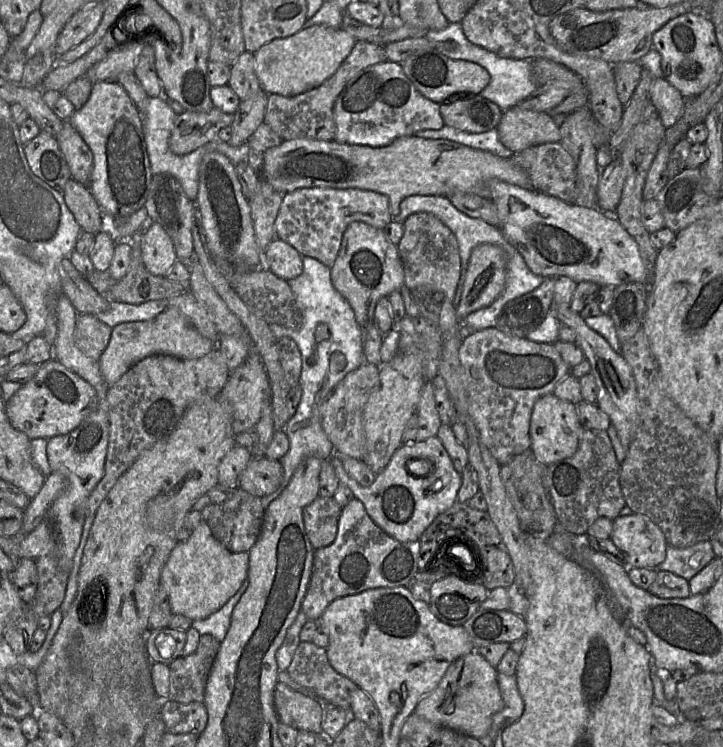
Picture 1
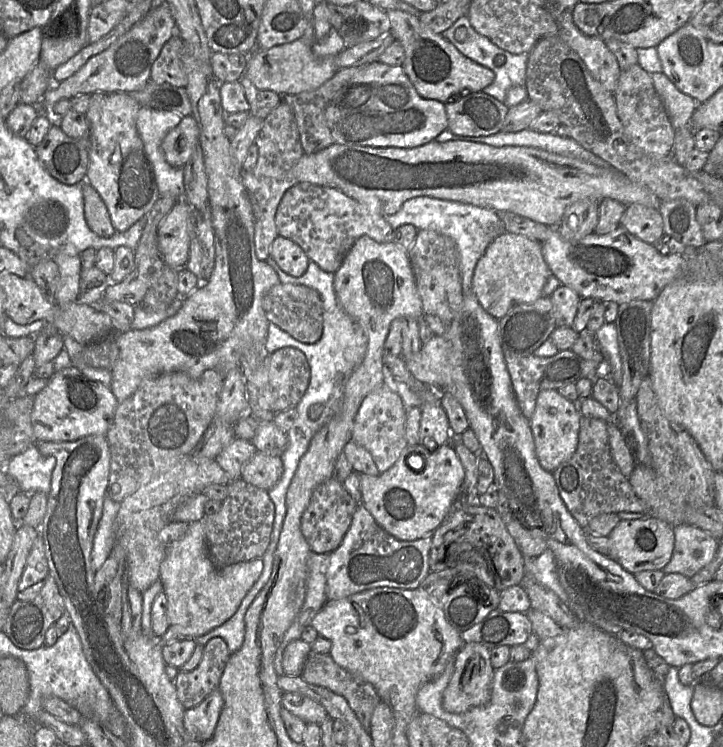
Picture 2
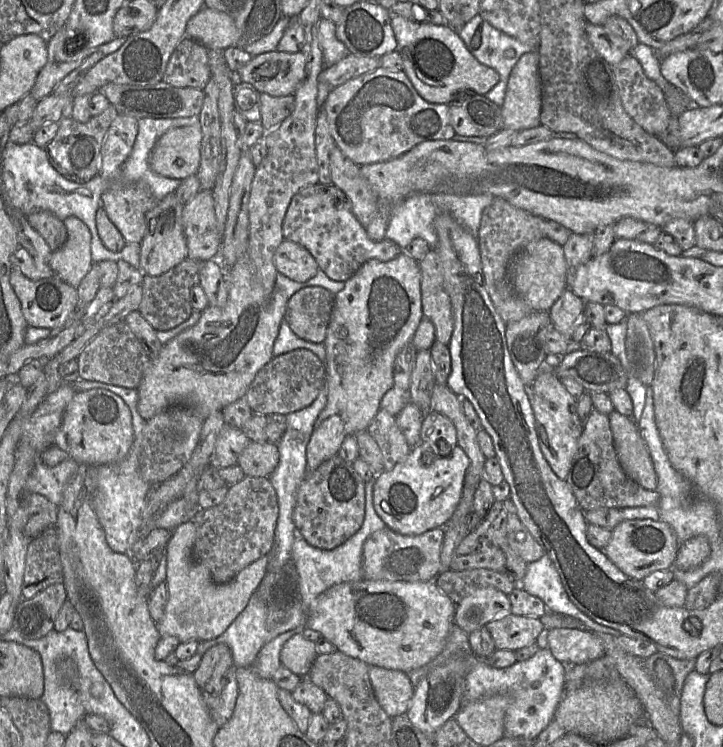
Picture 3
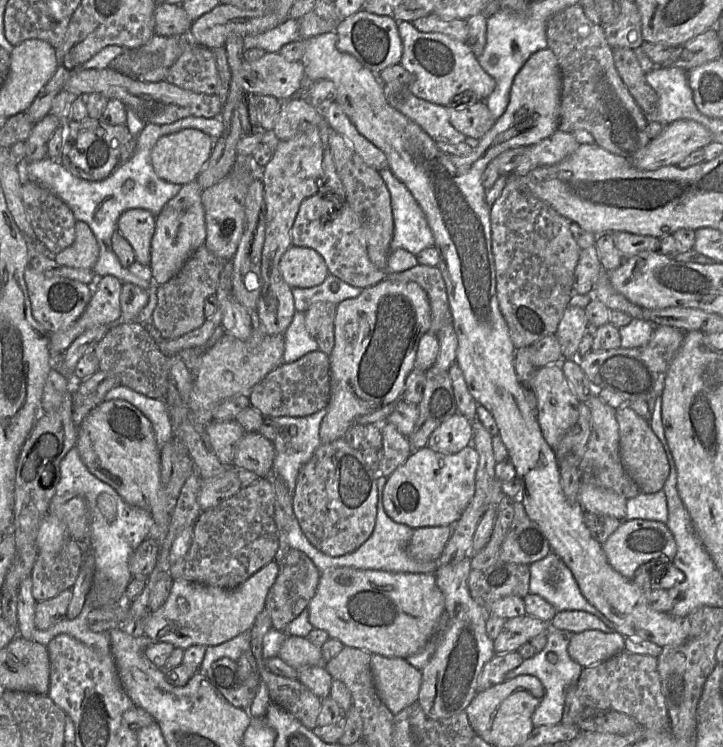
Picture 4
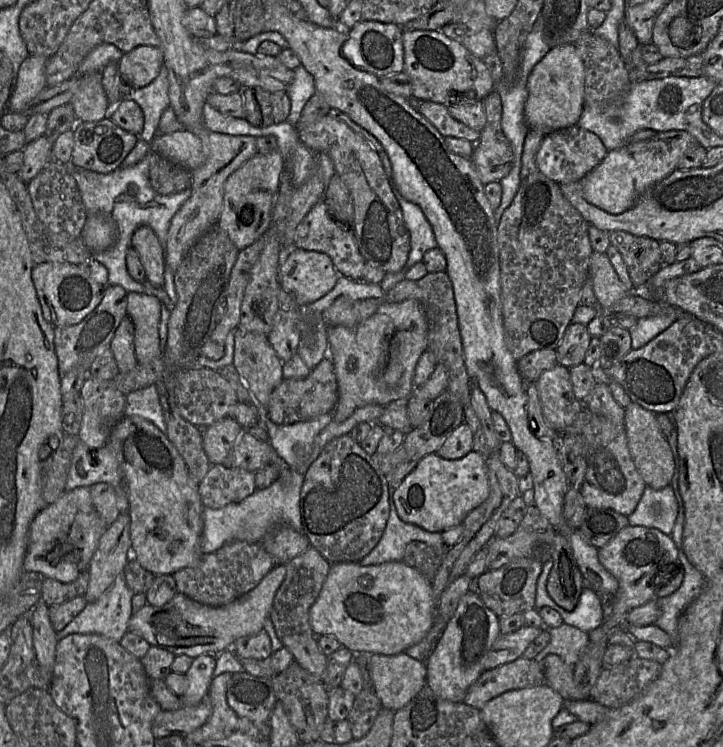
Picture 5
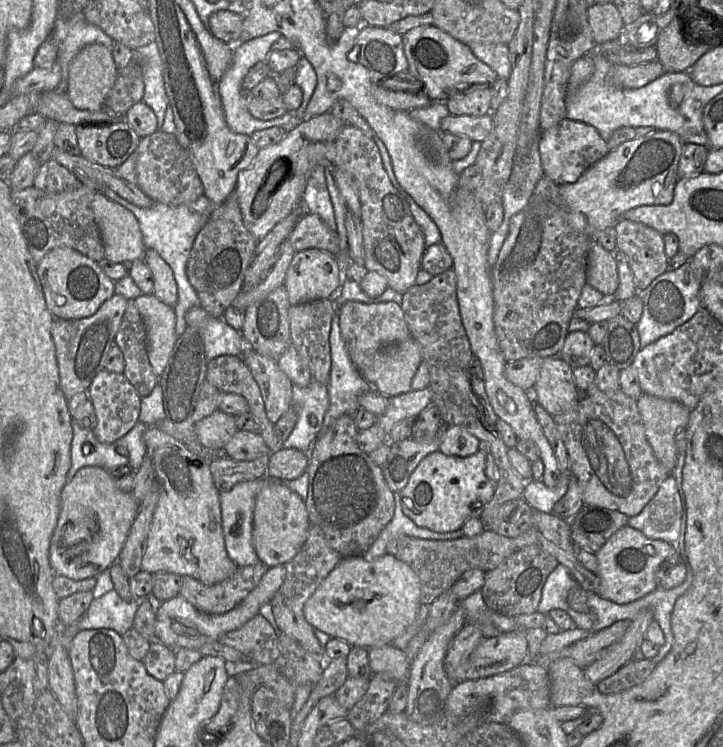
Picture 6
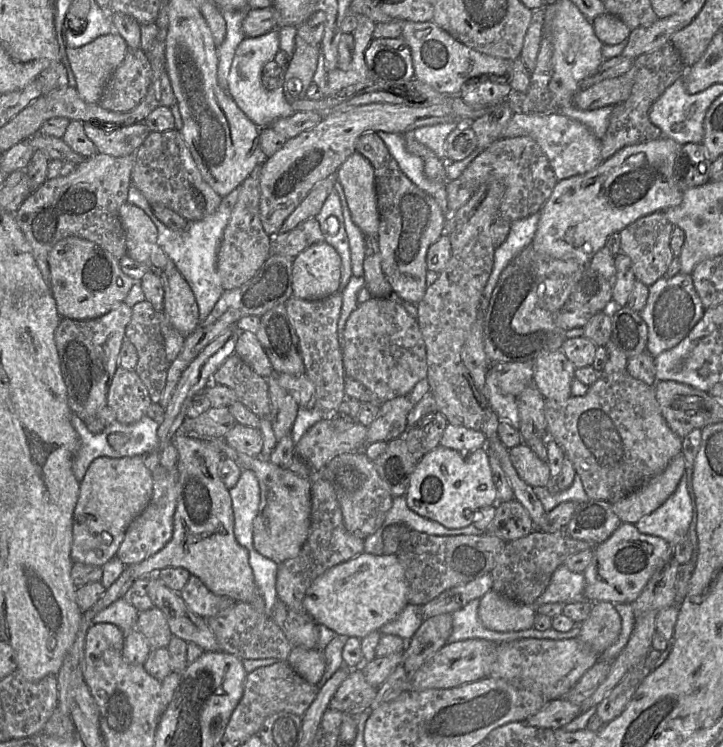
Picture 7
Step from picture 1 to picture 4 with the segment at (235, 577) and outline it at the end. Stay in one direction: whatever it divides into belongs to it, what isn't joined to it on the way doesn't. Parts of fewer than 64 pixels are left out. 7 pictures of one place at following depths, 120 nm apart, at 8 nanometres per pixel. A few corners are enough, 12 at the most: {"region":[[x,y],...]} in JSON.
{"region":[[280,566],[233,589],[174,579],[145,619],[186,650],[250,632]]}

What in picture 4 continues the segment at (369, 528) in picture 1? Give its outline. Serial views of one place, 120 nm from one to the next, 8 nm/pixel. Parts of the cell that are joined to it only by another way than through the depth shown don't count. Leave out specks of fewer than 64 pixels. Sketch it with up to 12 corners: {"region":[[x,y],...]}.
{"region":[[452,525],[414,529],[407,554],[438,561]]}

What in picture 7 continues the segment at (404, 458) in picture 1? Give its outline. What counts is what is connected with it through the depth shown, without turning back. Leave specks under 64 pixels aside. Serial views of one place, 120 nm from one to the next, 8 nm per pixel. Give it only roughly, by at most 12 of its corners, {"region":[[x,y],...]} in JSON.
{"region":[[436,447],[405,498],[446,528],[497,503],[486,447]]}

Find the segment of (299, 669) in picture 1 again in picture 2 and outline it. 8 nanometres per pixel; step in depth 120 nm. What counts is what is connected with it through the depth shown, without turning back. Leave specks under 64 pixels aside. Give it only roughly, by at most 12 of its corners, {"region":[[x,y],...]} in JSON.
{"region":[[311,651],[301,677],[344,697],[369,731],[372,684]]}

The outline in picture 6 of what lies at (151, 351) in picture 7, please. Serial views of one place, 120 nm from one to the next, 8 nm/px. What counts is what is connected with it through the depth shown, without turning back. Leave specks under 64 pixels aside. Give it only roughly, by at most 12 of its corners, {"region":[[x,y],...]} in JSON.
{"region":[[130,300],[115,337],[141,397],[158,384],[141,314]]}

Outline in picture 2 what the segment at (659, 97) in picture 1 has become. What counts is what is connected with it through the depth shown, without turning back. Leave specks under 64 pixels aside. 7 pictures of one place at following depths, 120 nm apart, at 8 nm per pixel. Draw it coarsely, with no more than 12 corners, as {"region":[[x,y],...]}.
{"region":[[664,73],[651,76],[673,128],[690,126],[698,103]]}

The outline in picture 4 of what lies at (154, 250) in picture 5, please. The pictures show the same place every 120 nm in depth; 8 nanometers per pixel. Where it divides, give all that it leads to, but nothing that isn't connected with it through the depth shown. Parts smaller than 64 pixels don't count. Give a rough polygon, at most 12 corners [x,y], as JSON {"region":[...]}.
{"region":[[145,209],[120,215],[117,228],[136,261],[149,266],[155,216]]}

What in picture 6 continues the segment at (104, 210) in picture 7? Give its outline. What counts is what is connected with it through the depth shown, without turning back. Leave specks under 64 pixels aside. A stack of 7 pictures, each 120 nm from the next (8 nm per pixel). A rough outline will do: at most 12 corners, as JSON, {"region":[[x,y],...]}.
{"region":[[84,184],[11,190],[35,263],[57,247],[107,261]]}

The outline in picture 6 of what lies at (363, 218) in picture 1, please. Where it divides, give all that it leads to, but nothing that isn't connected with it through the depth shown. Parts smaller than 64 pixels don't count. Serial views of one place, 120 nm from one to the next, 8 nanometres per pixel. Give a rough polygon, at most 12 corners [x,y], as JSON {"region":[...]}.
{"region":[[305,212],[287,238],[295,252],[338,256],[337,233]]}

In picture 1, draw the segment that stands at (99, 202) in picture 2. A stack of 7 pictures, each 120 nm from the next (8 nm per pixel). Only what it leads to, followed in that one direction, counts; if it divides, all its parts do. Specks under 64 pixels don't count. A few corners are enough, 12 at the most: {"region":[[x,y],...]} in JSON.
{"region":[[70,178],[62,193],[82,230],[103,229],[99,206],[88,185]]}

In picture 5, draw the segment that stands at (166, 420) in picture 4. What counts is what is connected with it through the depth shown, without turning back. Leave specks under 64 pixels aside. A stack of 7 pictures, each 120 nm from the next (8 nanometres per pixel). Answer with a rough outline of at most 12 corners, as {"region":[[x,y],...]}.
{"region":[[156,384],[126,394],[125,415],[166,434]]}

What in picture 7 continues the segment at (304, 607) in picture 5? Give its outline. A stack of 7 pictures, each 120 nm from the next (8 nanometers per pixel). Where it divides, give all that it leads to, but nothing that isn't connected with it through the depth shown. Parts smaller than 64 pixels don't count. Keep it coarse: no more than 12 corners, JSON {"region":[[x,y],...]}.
{"region":[[312,480],[308,539],[279,564],[278,599],[306,613],[316,578],[363,553],[333,484]]}

